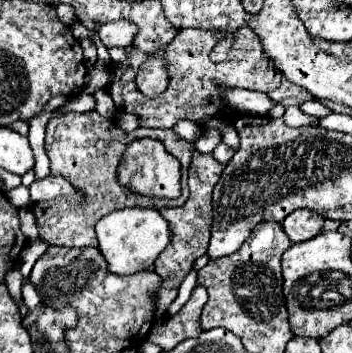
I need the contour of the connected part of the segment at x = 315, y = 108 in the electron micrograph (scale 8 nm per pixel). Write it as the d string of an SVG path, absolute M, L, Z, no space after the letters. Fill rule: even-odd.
M304 101L304 103L298 103L298 109L306 115L312 115L312 117L324 117L330 113L328 107L324 107L322 103L318 101Z

